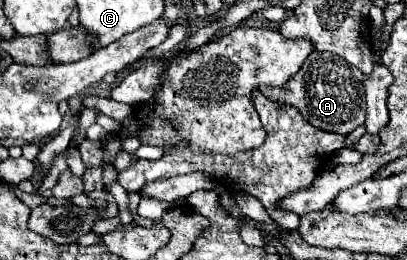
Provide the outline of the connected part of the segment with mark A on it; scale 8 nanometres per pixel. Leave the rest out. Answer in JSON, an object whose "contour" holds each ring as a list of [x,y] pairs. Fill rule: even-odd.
{"contour":[[[314,50],[284,88],[262,88],[262,94],[272,102],[296,106],[300,114],[316,128],[346,136],[364,124],[366,110],[362,106],[362,82],[364,74],[356,66],[340,60],[340,56]]]}

